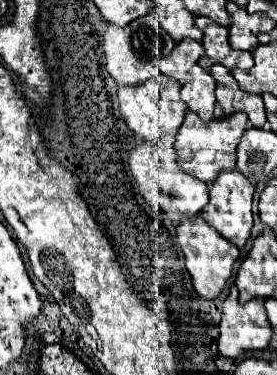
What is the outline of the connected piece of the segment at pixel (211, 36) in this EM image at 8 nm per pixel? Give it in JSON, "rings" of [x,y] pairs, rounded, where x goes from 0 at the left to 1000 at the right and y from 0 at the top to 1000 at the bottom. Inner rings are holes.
{"rings":[[[715,43],[708,69],[736,85],[736,112],[729,117],[736,117],[740,139],[715,171],[740,187],[755,187],[773,171],[798,171],[830,187],[903,181],[917,171],[903,144],[866,149],[863,139],[838,131],[830,112],[823,112],[823,75],[801,75],[801,69],[773,64],[744,43]],[[866,165],[874,165],[874,176],[856,176]]]}

